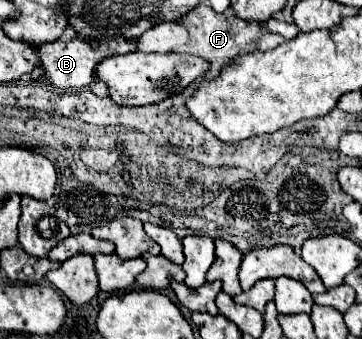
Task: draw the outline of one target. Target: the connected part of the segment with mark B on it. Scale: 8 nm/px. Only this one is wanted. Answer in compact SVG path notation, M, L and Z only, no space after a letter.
M121 36L115 38L105 38L99 42L87 42L83 38L71 38L67 42L57 40L51 44L41 44L37 50L39 56L39 68L43 70L43 76L57 88L61 90L79 90L91 82L95 82L95 66L109 58L109 56L117 56L117 54L129 54L135 50L135 42L133 40L125 40Z

